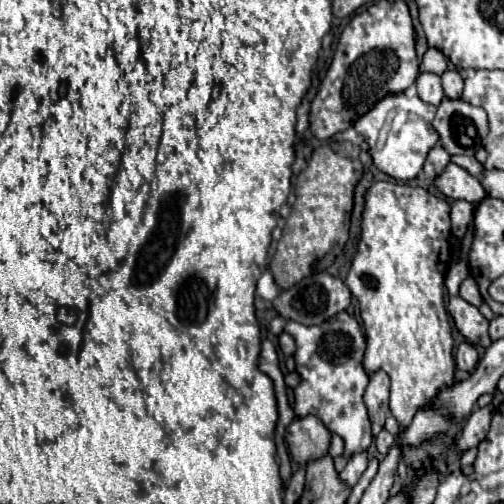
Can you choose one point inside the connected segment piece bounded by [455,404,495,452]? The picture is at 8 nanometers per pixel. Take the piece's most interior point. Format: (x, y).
(475, 429)

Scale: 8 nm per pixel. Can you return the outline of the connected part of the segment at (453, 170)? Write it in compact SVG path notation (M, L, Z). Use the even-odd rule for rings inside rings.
M449 162L443 174L439 174L433 184L437 186L439 192L453 200L467 200L471 204L479 204L485 198L485 190L481 182L471 176L465 168L459 168L457 164Z

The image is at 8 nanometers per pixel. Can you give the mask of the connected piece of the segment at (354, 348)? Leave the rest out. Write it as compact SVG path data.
M339 312L319 326L303 326L289 320L285 324L285 332L291 334L297 342L293 358L295 370L301 376L301 384L295 388L295 416L313 414L331 432L339 434L345 442L345 458L367 452L373 442L371 424L363 402L363 392L369 376L361 364L365 354L365 336L357 320L347 312Z

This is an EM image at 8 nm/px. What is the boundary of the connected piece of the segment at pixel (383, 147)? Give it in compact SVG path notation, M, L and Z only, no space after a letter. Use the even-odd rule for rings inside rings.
M397 92L395 96L383 96L383 100L375 104L375 108L359 116L351 126L369 144L369 154L377 170L385 172L395 180L411 180L423 168L427 152L439 142L439 134L431 126L435 112L437 108L423 102L419 96Z

